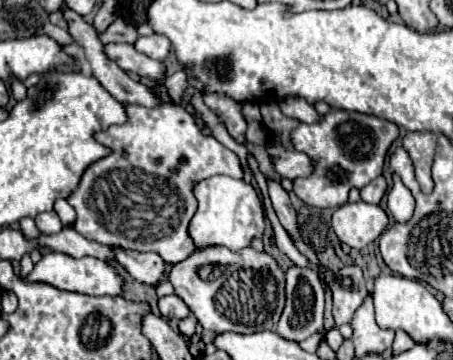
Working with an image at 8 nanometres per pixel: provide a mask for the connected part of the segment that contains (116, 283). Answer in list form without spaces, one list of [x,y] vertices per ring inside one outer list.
[[[48,252],[44,254],[36,264],[34,264],[34,270],[22,278],[24,282],[40,282],[40,284],[50,284],[54,288],[60,288],[60,290],[68,290],[68,292],[80,292],[80,294],[90,294],[90,296],[104,296],[104,294],[110,294],[110,296],[116,296],[120,294],[120,288],[122,288],[122,278],[118,276],[118,272],[108,266],[104,260],[98,260],[98,258],[90,258],[90,256],[84,256],[84,258],[72,258],[68,254],[62,254],[62,252]]]

